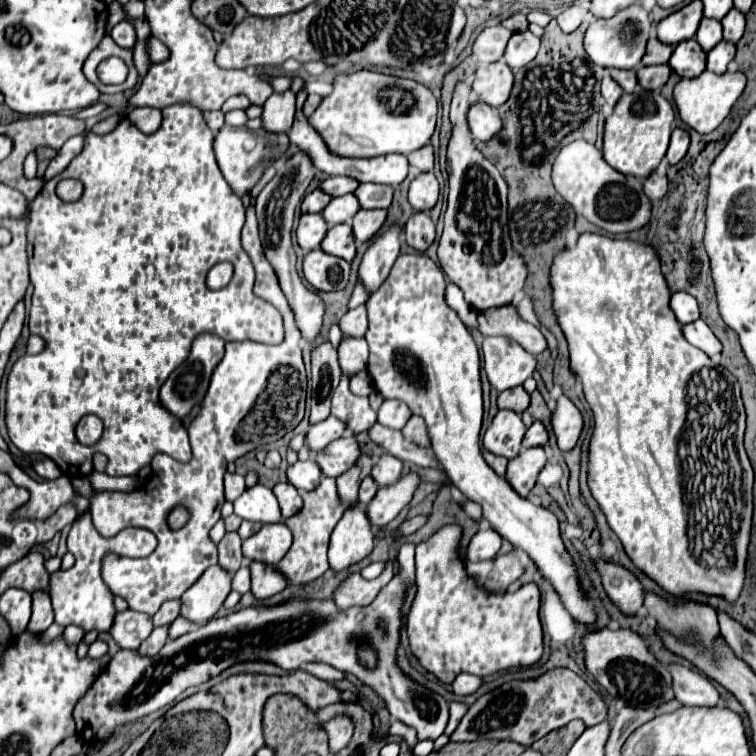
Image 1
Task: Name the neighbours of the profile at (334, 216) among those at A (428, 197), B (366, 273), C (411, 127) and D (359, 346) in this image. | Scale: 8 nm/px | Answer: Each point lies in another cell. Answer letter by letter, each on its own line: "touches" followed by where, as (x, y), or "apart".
A: apart
B: apart
C: apart
D: apart

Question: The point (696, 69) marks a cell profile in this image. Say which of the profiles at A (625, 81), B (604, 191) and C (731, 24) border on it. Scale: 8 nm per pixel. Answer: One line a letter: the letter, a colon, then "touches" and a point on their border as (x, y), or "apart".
A: apart
B: apart
C: apart

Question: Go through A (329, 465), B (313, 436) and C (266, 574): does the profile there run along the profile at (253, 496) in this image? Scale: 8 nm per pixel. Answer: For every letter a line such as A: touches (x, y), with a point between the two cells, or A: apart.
A: apart
B: apart
C: apart

